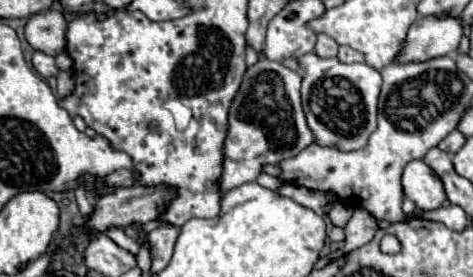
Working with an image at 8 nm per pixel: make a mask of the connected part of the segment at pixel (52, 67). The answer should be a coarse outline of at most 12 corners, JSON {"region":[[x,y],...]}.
{"region":[[34,53],[32,65],[44,79],[60,73],[54,57]]}

